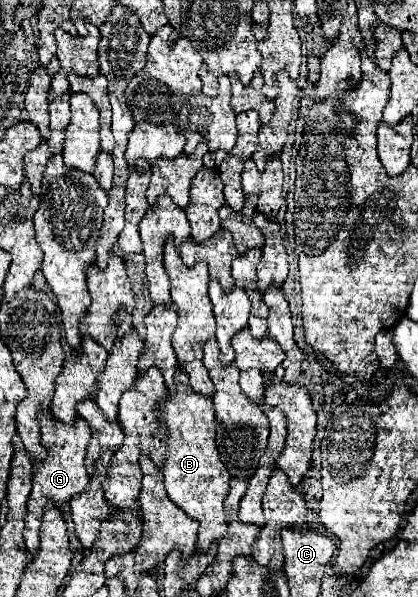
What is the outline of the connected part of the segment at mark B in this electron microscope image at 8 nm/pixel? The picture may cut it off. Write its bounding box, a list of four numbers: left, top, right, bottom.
[160,369,230,551]

